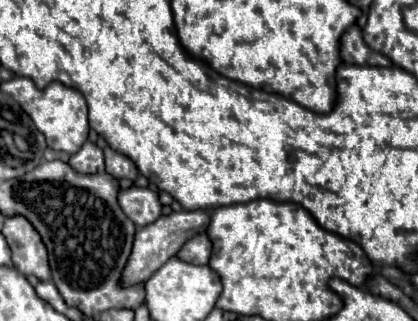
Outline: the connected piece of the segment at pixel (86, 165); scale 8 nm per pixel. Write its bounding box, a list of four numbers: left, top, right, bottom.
[68,142,104,174]

